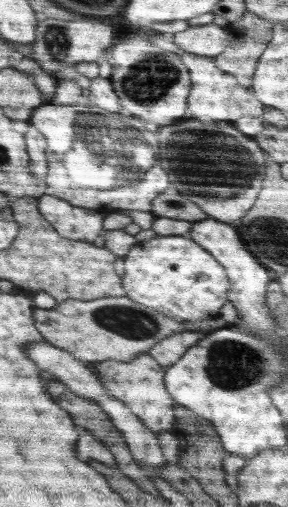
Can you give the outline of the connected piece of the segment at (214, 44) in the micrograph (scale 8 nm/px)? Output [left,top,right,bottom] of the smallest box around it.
[173,23,229,57]

